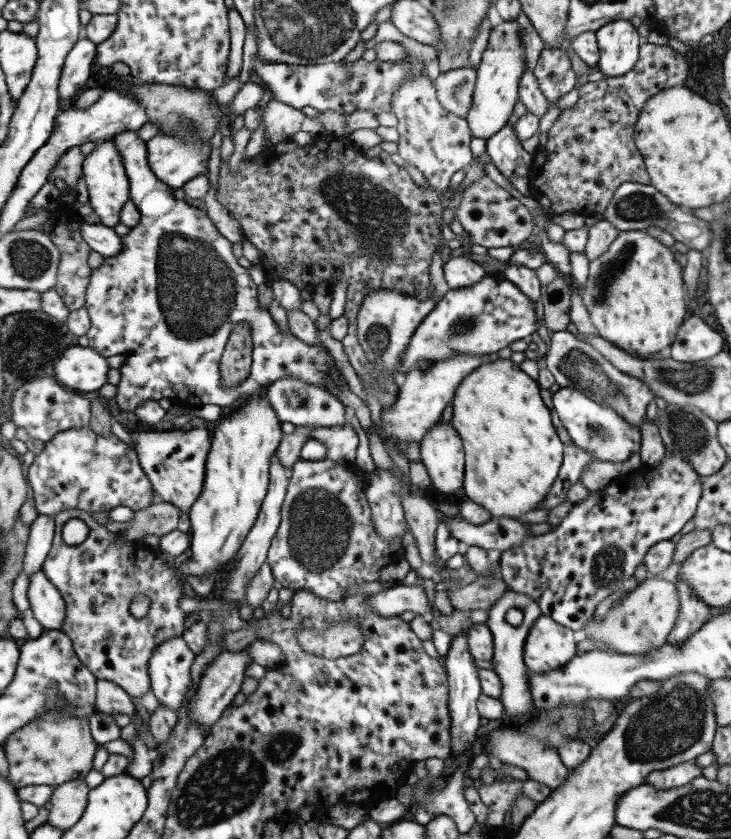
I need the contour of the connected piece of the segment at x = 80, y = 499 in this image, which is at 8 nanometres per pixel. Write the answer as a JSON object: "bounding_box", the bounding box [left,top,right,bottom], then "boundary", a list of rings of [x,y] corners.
{"bounding_box":[27,425,156,516],"boundary":[[[89,425],[57,432],[44,443],[43,449],[34,456],[27,470],[28,489],[35,503],[38,515],[55,516],[59,512],[78,509],[91,513],[108,512],[117,506],[125,506],[136,512],[156,501],[149,480],[138,464],[133,448],[112,433],[106,437],[98,435]]]}

